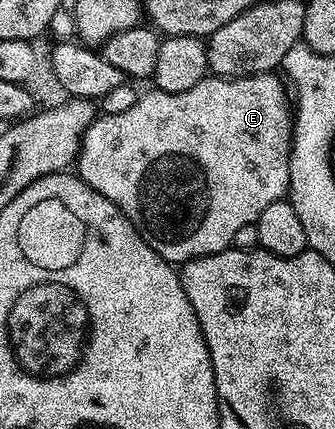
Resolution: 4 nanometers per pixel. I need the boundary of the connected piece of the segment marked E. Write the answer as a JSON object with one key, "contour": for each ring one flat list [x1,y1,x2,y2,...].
{"contour":[[277,73,264,75,239,75,236,77,207,77,199,81,199,85,187,89,183,93,167,93,149,89,149,92,138,94,135,105,123,113,114,115,98,114,87,129,81,142,81,152,77,154,76,174,81,176,85,186,103,193,107,201,111,201,135,225,135,229,145,238,146,244,155,249,168,263,180,265,188,259,197,259,201,255,214,255,233,247,235,232,243,229,243,225,256,223,259,213,267,209,275,201,286,198,289,194,289,150,293,148,293,111,291,95]]}

